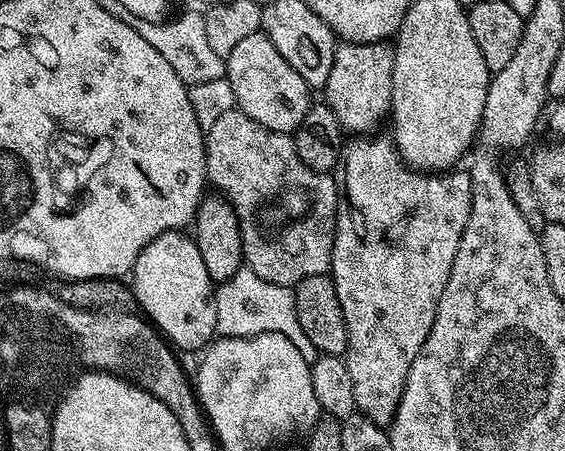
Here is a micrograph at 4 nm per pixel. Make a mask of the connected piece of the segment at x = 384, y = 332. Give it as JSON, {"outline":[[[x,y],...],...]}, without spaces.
{"outline":[[[354,136],[342,147],[340,190],[344,200],[338,204],[338,226],[334,230],[328,274],[334,279],[336,296],[344,312],[344,361],[348,376],[352,376],[357,413],[386,428],[402,399],[412,360],[416,360],[432,328],[444,284],[452,276],[458,242],[472,212],[472,184],[469,173],[462,168],[430,173],[413,170],[402,161],[389,137],[374,137],[378,136]]]}

